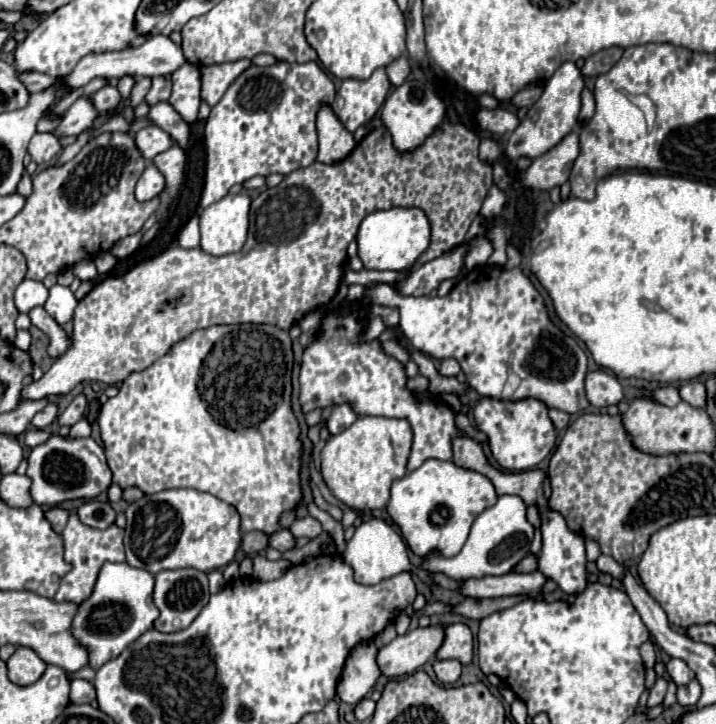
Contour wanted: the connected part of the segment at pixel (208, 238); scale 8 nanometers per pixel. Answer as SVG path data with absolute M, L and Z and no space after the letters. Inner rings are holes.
M226 194L200 214L200 248L212 256L238 252L248 234L248 194Z

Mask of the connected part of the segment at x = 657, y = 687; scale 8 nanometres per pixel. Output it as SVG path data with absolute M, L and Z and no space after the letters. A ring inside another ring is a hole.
M658 678L656 684L650 688L650 696L648 696L648 708L654 708L658 704L662 704L664 700L664 694L666 694L666 688L668 688L668 682L664 678Z

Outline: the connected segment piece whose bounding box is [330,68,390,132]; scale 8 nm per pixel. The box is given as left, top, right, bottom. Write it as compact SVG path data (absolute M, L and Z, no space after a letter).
M378 68L368 80L344 80L330 106L342 124L354 132L374 118L388 92L390 80L384 68Z

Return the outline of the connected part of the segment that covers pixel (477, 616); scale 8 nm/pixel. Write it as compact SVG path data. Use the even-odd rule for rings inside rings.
M508 596L508 598L492 598L492 600L478 600L478 598L464 598L460 604L454 604L450 608L450 612L460 614L464 618L472 618L472 620L482 620L486 616L490 616L492 612L504 610L504 608L512 608L514 604L518 604L520 600L524 600L526 596Z

